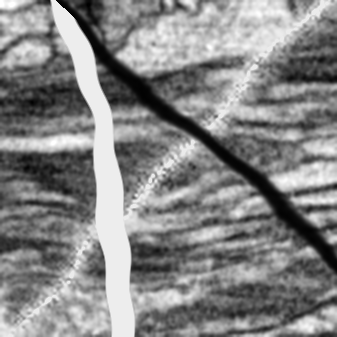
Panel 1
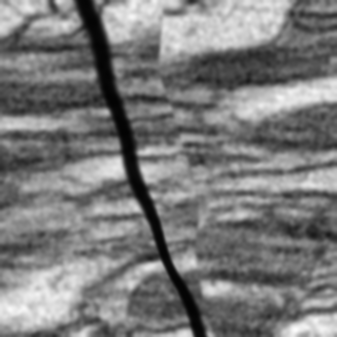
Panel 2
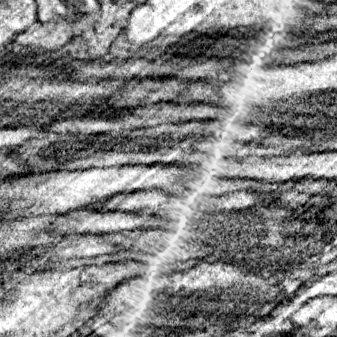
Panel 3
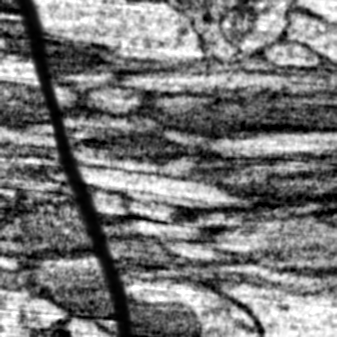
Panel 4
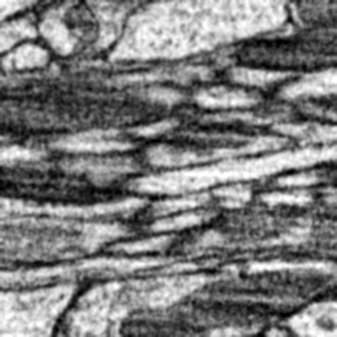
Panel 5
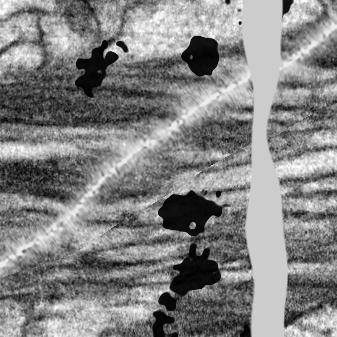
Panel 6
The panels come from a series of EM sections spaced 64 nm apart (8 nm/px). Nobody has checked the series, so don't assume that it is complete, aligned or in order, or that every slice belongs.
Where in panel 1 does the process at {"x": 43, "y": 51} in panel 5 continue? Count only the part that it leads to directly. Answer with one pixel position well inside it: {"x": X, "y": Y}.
{"x": 33, "y": 54}

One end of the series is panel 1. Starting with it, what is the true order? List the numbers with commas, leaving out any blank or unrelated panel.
1, 6, 5, 4, 2, 3

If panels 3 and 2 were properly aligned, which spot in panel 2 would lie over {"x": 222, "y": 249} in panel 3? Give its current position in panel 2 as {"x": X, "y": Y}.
{"x": 215, "y": 263}

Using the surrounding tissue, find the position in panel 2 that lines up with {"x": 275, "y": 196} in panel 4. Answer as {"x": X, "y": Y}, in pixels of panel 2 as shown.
{"x": 60, "y": 174}

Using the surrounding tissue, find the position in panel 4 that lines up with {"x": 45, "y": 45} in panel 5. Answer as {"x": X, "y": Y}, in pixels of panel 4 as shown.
{"x": 276, "y": 49}

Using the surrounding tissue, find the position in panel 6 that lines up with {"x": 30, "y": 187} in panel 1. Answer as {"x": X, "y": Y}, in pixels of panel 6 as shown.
{"x": 26, "y": 194}

